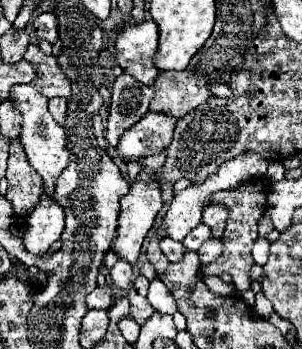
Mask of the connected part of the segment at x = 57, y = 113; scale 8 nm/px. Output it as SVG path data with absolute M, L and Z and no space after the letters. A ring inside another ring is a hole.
M50 98L50 114L56 118L58 124L64 126L64 116L66 116L66 98Z

